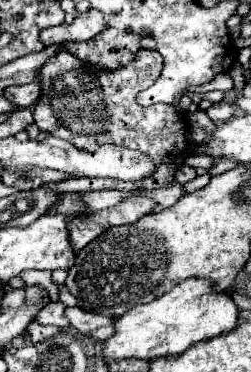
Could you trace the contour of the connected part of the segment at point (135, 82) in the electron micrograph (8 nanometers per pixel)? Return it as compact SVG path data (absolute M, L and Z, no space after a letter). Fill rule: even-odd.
M58 49L54 57L50 57L40 69L40 87L42 95L38 103L34 105L34 119L36 125L42 131L48 131L50 135L68 139L80 149L86 151L96 151L104 143L114 143L114 145L124 145L130 149L140 149L152 157L156 165L162 161L172 161L174 157L182 155L188 151L188 125L180 117L180 113L170 104L159 104L153 107L140 107L136 103L136 95L142 89L148 89L148 85L154 85L154 81L160 77L162 71L162 55L158 51L140 51L138 57L124 67L122 71L102 71L94 65L82 63L78 57L70 55L64 49Z

